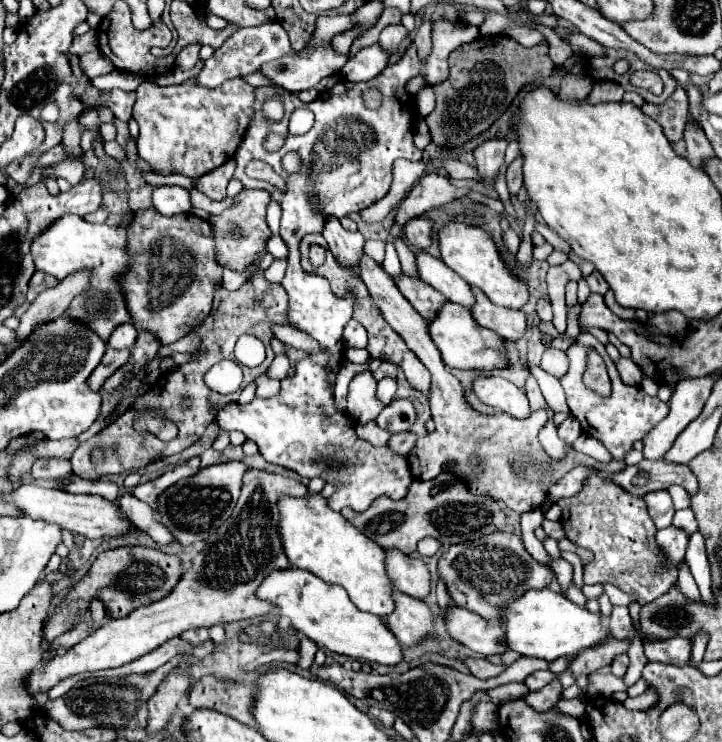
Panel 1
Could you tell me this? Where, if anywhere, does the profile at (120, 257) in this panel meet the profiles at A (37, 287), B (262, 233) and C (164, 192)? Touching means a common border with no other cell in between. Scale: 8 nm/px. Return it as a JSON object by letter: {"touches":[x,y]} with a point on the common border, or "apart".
{"A":{"touches":[48,273]},"B":"apart","C":"apart"}

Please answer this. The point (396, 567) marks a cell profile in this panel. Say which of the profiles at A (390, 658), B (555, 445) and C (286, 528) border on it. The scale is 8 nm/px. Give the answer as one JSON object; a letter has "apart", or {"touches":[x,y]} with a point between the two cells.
{"A":"apart","B":"apart","C":{"touches":[386,572]}}

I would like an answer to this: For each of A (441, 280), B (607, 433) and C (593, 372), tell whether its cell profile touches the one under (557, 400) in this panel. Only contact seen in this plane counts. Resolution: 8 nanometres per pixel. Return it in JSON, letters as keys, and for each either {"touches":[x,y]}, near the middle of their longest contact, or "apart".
{"A":"apart","B":{"touches":[564,392]},"C":"apart"}

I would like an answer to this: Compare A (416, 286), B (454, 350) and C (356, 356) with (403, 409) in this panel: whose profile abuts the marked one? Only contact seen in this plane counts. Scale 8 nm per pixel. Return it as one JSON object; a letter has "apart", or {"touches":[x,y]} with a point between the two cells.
{"A":"apart","B":"apart","C":"apart"}

